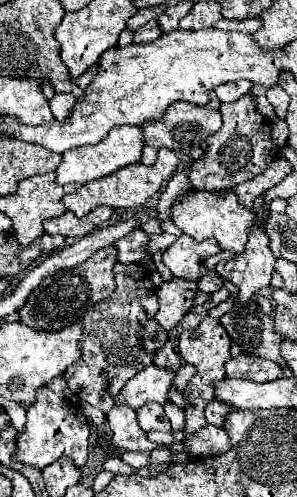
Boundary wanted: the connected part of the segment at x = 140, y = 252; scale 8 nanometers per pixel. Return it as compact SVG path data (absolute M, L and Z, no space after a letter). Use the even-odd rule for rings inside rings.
M134 229L134 233L128 233L122 237L122 241L116 241L114 247L118 249L118 263L138 263L148 253L144 245L148 243L148 235L142 229Z

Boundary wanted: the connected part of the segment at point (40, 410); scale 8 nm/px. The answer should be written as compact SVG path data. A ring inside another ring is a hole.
M40 387L36 393L36 403L26 411L26 415L26 427L22 433L16 435L16 451L12 455L14 461L36 469L44 469L52 461L68 457L74 461L76 467L84 467L90 449L90 425L82 409L78 409L66 397L56 395L48 387Z

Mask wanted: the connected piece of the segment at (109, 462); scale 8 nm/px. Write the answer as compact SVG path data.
M107 458L102 465L103 470L110 471L115 475L132 475L135 470L130 465L124 463L120 458Z

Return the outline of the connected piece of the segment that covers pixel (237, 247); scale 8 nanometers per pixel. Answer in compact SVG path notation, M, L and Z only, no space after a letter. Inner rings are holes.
M190 191L188 195L174 201L172 221L184 235L188 235L196 241L214 237L214 239L218 239L218 245L222 251L242 253L242 249L246 249L246 241L248 241L250 229L254 225L254 213L244 209L234 195L228 195L224 199L214 199L210 195L206 197L204 191Z

